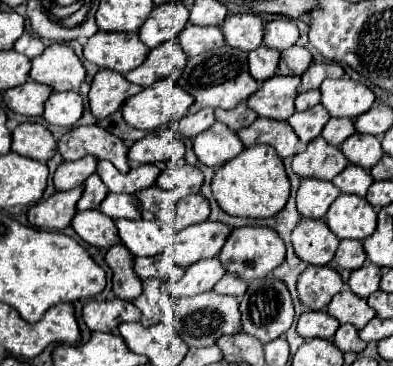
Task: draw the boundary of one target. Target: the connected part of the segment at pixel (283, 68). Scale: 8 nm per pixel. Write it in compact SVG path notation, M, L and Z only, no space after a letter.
M286 48L286 52L280 54L280 64L278 64L278 74L290 76L290 74L302 74L308 66L312 64L312 54L308 48Z

